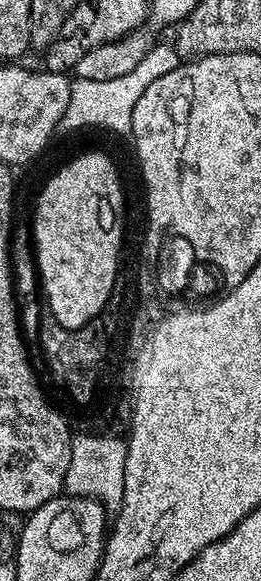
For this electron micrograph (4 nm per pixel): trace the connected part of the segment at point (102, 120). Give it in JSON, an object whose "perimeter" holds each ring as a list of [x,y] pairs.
{"perimeter":[[[156,42],[141,57],[141,65],[133,69],[133,73],[126,73],[123,77],[114,78],[113,81],[97,81],[76,78],[71,84],[69,93],[69,105],[63,114],[62,130],[79,131],[82,127],[104,127],[107,131],[130,132],[129,116],[133,112],[133,105],[137,105],[141,93],[157,81],[157,77],[165,77],[165,73],[173,73],[173,69],[179,67],[181,60],[170,42]]]}

